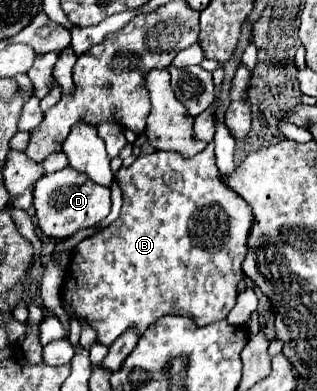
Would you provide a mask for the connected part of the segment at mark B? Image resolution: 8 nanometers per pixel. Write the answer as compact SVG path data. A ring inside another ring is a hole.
M210 142L206 150L194 158L180 158L180 154L174 152L138 156L128 168L122 166L114 172L114 178L124 198L122 212L108 228L82 240L74 248L60 292L68 318L76 318L80 324L88 322L104 346L110 346L130 328L144 334L144 330L162 316L188 316L198 326L224 320L236 304L252 212L250 206L220 180L214 144Z

